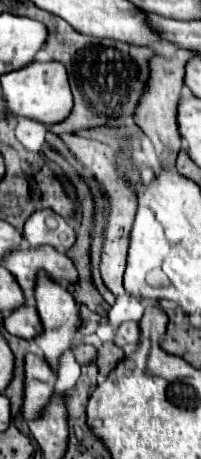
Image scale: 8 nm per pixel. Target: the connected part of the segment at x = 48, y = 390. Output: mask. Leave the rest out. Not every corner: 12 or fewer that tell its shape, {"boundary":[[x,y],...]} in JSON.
{"boundary":[[26,354],[24,418],[50,404],[56,370],[44,356]]}

